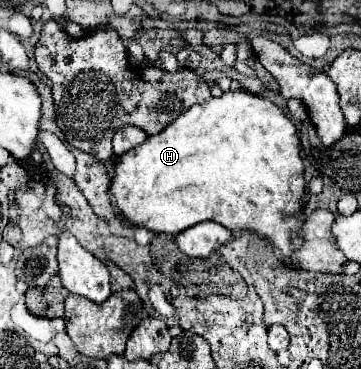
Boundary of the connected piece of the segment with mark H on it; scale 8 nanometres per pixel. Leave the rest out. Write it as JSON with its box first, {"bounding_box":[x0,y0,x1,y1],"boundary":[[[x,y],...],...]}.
{"bounding_box":[109,90,305,258],"boundary":[[[239,90],[239,92],[225,92],[221,98],[209,98],[203,104],[195,104],[191,106],[187,112],[183,112],[177,120],[173,120],[165,130],[161,130],[159,134],[149,136],[141,146],[135,146],[133,150],[125,152],[121,158],[117,158],[115,162],[115,176],[111,180],[111,188],[109,188],[113,202],[121,214],[121,220],[127,226],[143,226],[155,234],[179,234],[181,230],[191,228],[193,224],[205,222],[205,220],[213,220],[229,230],[249,230],[255,234],[261,234],[263,238],[267,238],[273,248],[277,248],[281,252],[283,258],[291,258],[293,252],[301,246],[303,238],[301,238],[301,226],[303,226],[303,218],[299,218],[299,214],[303,212],[303,194],[305,194],[305,178],[303,178],[303,162],[299,156],[299,136],[295,130],[295,124],[283,114],[283,110],[279,106],[275,106],[269,98],[261,98],[255,96],[251,92]]]}

